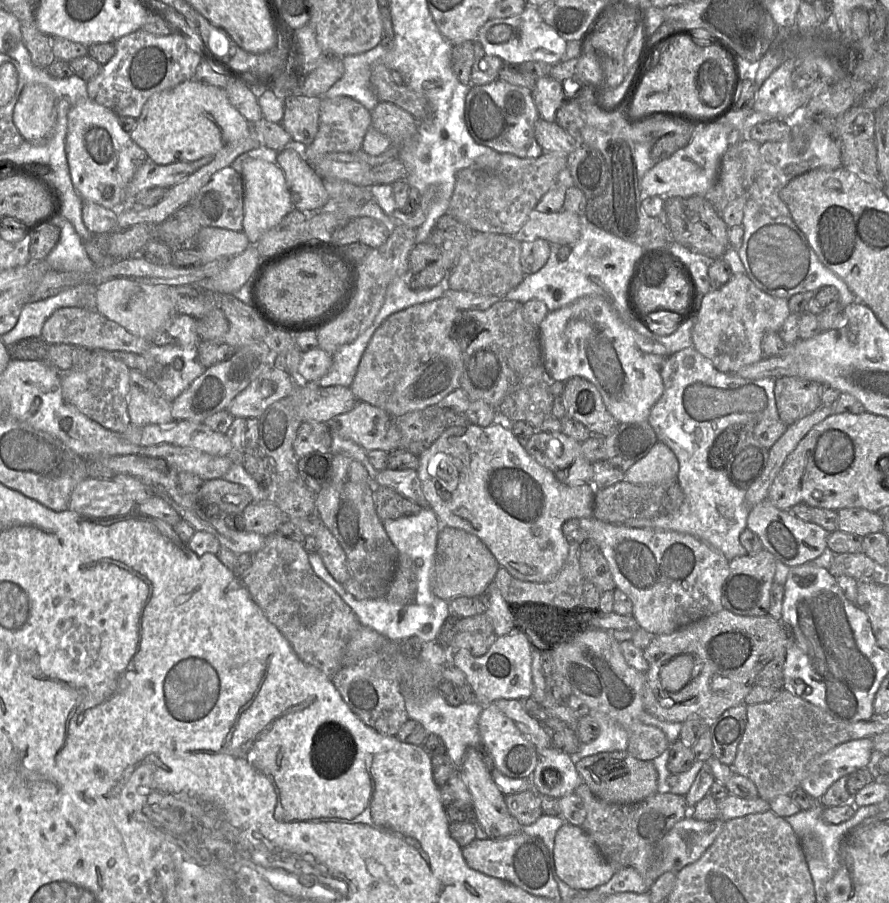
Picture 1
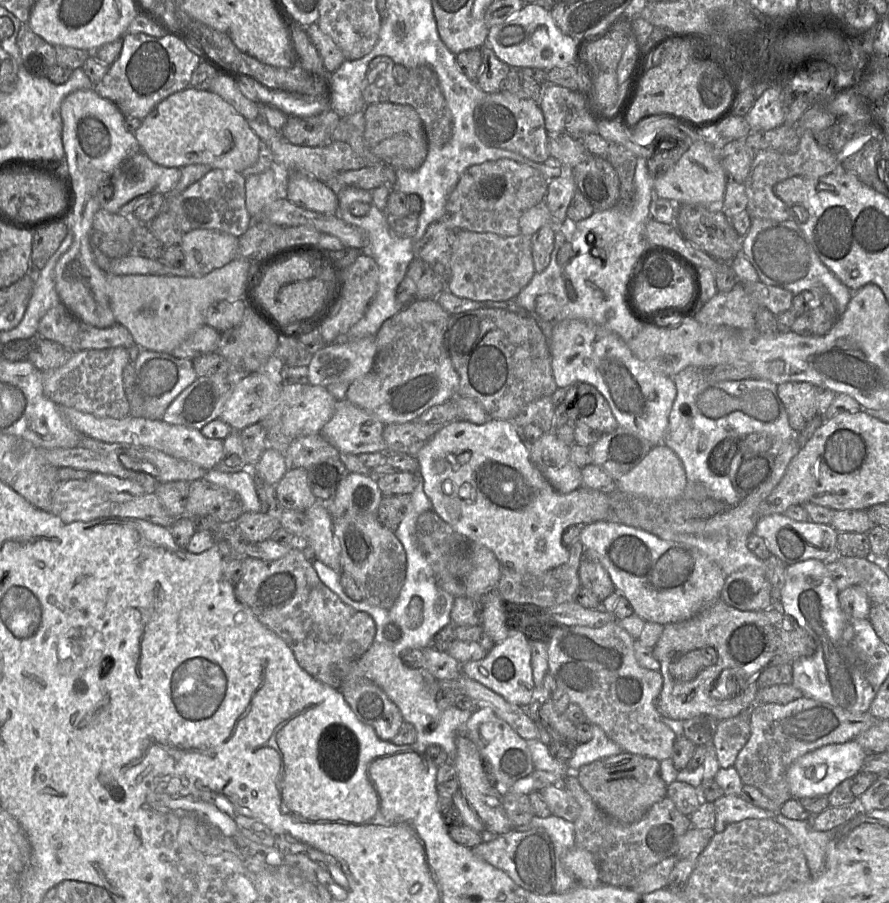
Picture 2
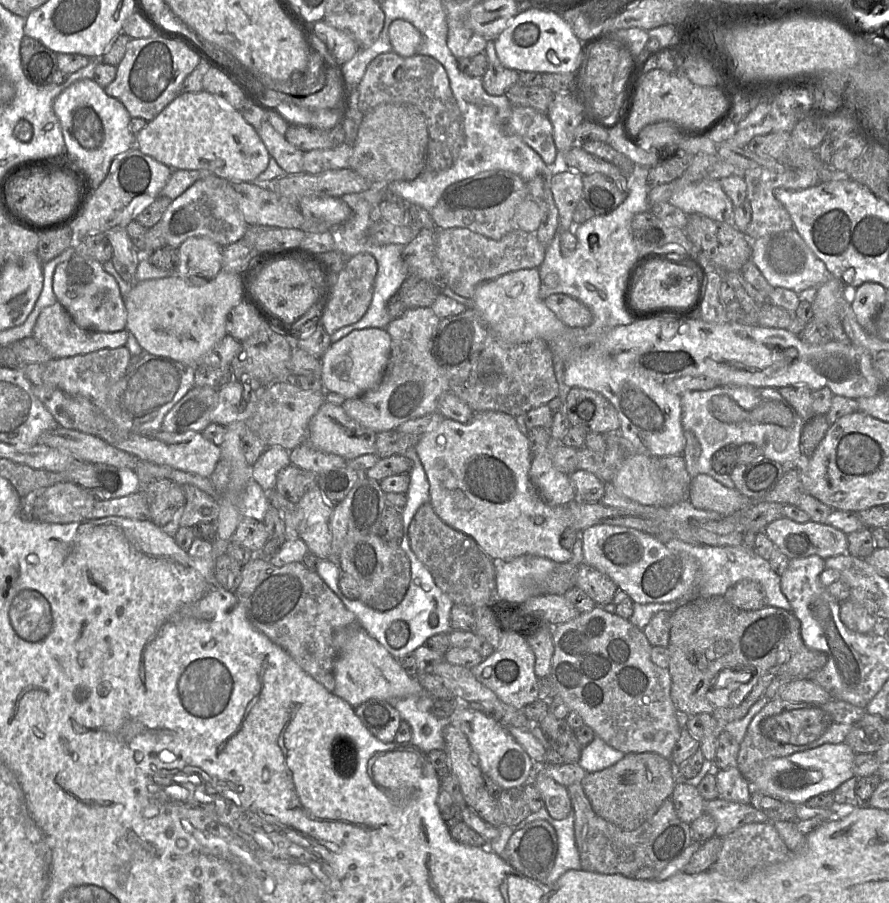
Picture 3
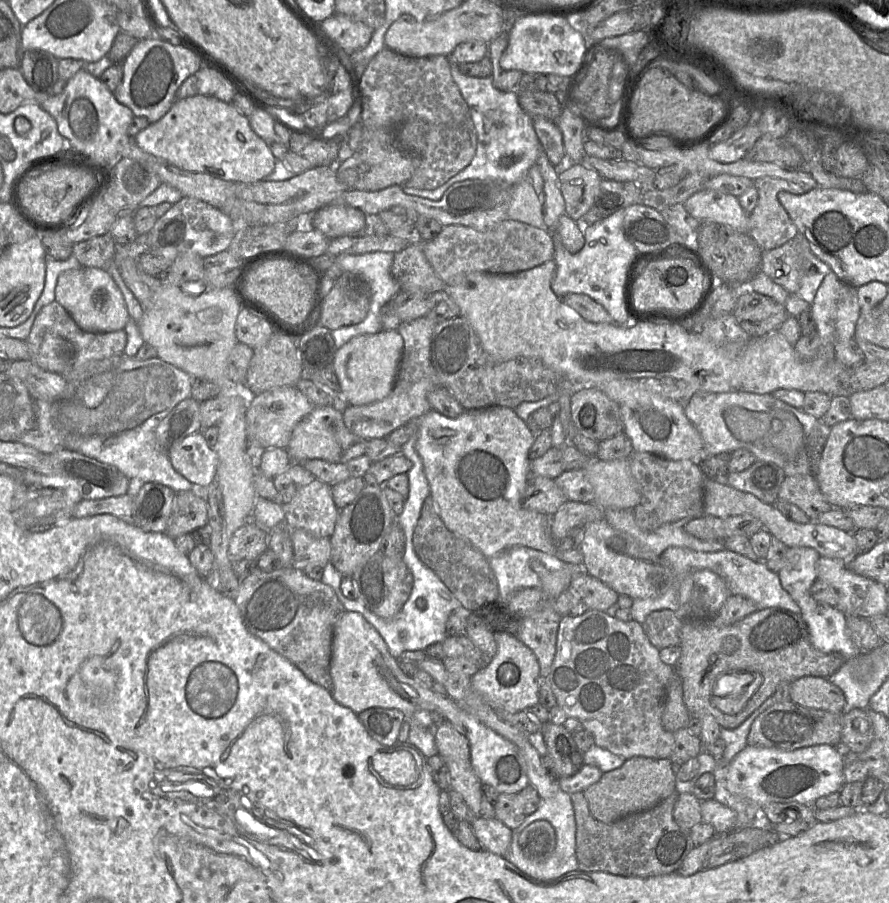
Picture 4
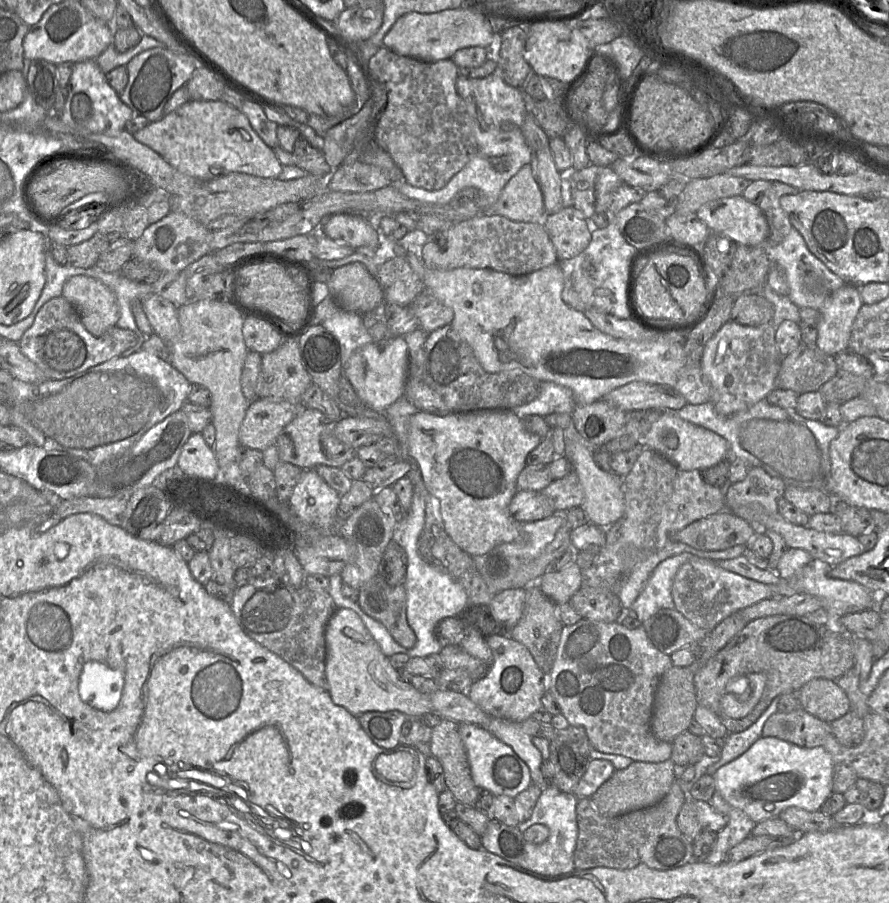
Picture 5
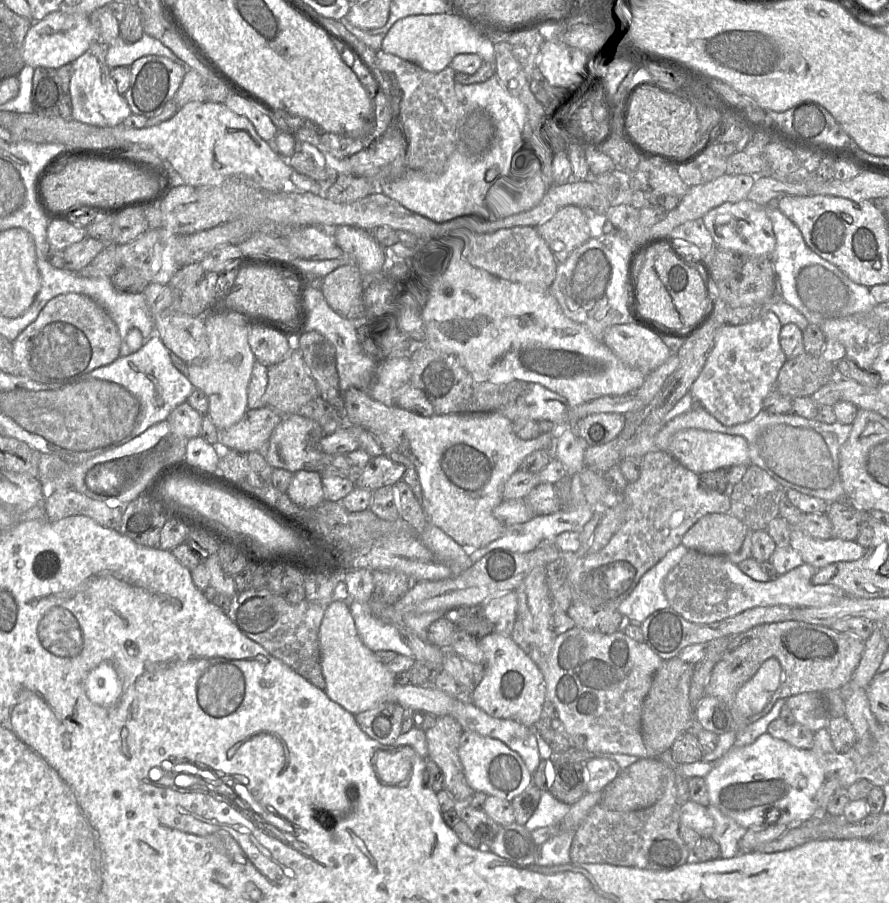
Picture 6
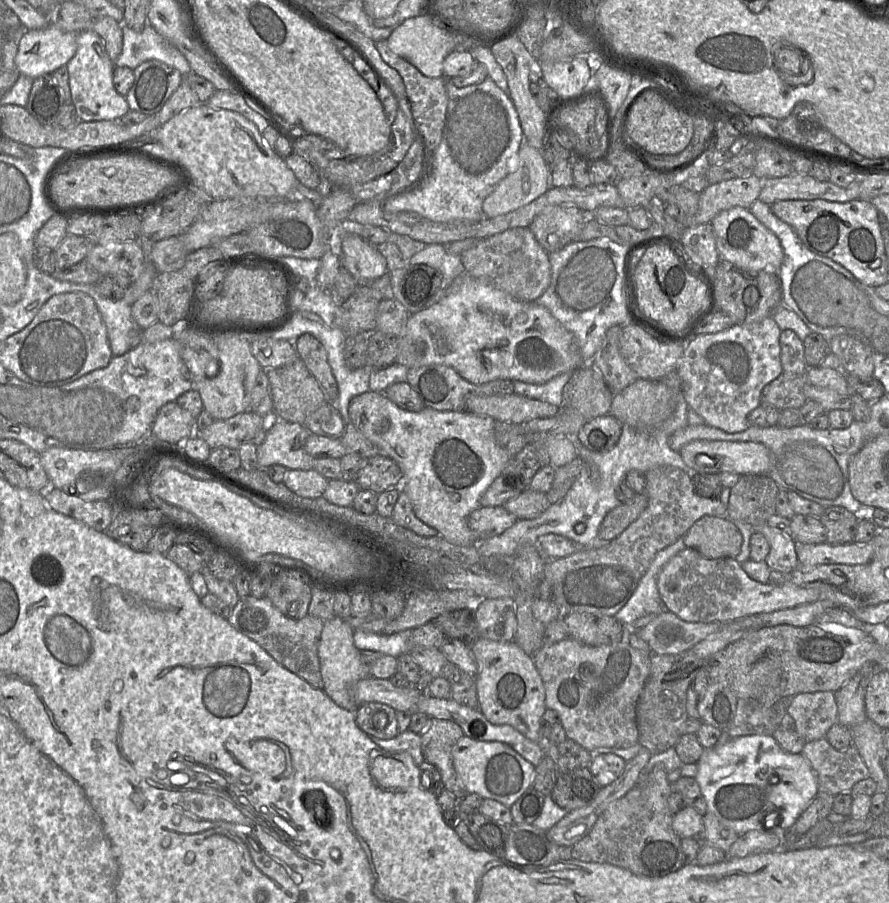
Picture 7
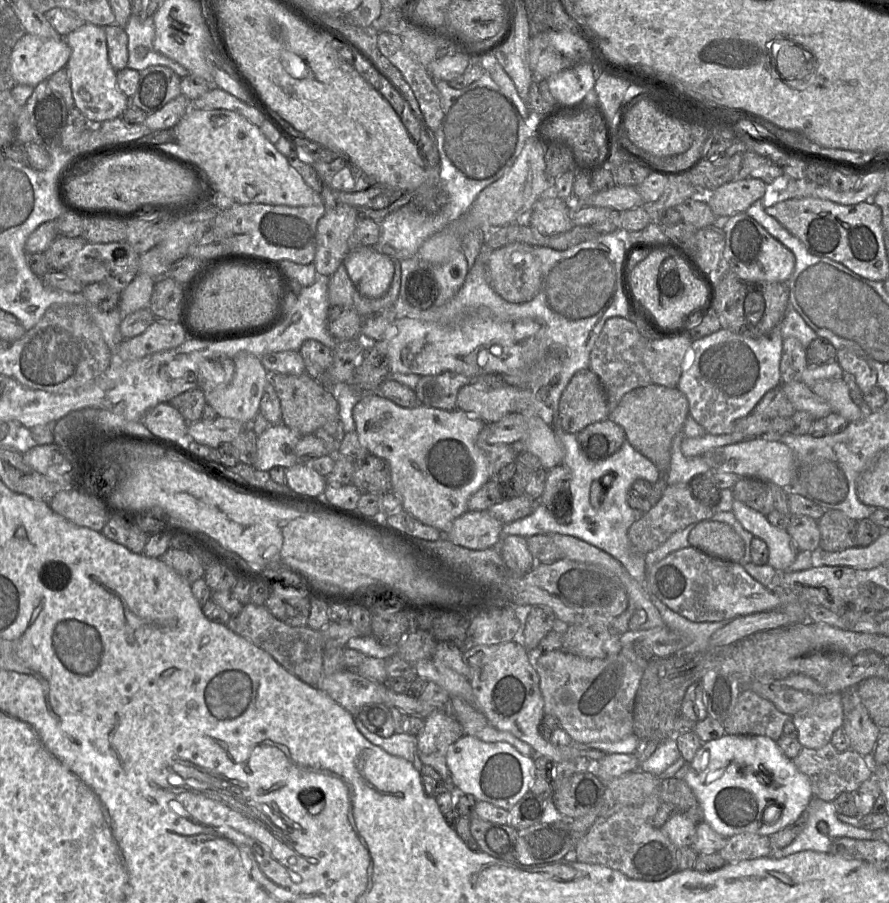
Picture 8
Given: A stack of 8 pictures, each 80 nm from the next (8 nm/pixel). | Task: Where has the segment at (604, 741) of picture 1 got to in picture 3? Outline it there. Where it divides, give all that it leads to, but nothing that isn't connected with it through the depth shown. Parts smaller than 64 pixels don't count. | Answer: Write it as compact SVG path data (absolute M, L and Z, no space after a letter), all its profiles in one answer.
M595 734L594 740L581 750L578 765L588 773L601 771L620 761L625 754L606 744Z

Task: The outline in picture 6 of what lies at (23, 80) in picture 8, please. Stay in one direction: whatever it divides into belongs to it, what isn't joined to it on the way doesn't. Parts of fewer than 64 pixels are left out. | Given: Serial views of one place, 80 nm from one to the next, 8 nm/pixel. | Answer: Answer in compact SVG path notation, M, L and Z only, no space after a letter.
M57 10L49 13L42 20L33 22L24 38L22 57L25 64L33 68L41 66L57 69L72 63L98 41L98 32L90 23L88 16Z

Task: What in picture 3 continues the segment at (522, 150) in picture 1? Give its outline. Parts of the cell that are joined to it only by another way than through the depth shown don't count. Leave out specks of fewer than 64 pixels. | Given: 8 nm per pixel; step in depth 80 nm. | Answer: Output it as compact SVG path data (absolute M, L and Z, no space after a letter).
M513 106L505 133L517 135L532 148L547 165L556 159L558 150L553 139L553 127L547 113L531 107Z

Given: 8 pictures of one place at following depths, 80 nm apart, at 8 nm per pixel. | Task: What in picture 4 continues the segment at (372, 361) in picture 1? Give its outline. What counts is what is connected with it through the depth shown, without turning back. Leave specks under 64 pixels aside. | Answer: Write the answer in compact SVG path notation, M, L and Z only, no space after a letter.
M427 315L400 323L397 332L403 338L404 348L393 389L381 401L362 406L347 405L342 414L344 424L350 432L366 441L386 438L397 428L416 421L431 410L427 395L436 386L432 381L430 342L437 324L434 319Z

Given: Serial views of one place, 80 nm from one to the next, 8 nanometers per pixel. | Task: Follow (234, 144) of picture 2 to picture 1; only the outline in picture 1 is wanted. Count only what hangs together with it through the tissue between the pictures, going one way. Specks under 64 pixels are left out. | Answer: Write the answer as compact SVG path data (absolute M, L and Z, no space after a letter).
M190 79L150 96L129 134L131 139L146 152L149 160L159 165L168 165L177 162L193 162L207 155L215 155L227 145L248 138L251 125L231 105L224 88Z

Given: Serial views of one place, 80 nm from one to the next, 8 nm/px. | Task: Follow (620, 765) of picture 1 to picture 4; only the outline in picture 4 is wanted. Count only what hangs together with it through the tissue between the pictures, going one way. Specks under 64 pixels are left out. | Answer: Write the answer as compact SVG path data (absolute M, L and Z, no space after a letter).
M638 756L627 759L615 770L603 773L598 782L584 791L584 795L593 817L603 823L612 823L626 815L652 809L677 790L680 791L680 784L670 758Z

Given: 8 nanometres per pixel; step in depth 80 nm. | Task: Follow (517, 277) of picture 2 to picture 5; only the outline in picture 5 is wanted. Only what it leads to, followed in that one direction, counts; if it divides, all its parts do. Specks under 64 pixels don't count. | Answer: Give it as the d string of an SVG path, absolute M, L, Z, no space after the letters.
M482 214L450 225L446 237L445 247L431 241L420 247L419 255L428 268L442 271L460 267L482 268L519 276L557 262L555 249L542 223L512 221L497 214Z

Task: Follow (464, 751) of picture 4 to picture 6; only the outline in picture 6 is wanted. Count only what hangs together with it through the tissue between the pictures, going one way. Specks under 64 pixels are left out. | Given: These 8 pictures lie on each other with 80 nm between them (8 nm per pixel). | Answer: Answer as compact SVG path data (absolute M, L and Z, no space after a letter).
M450 715L437 718L436 724L425 731L428 758L433 760L444 775L444 790L458 804L464 804L474 794L468 785L458 755L462 726Z

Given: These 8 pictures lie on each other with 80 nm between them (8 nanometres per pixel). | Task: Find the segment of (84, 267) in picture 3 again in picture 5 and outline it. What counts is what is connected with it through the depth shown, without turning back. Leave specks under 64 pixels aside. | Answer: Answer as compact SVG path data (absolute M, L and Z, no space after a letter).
M84 275L73 276L64 283L61 296L76 309L92 335L100 336L116 326L119 319L116 297L100 281Z

